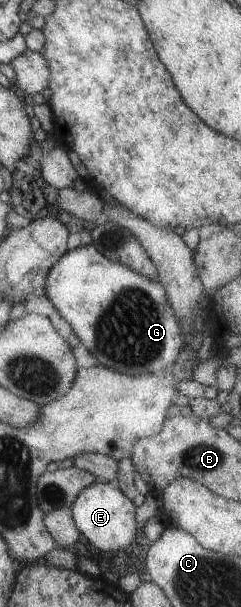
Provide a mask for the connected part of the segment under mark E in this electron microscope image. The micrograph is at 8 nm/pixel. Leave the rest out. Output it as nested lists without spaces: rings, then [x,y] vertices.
[[[95,481],[77,495],[70,508],[82,537],[100,551],[125,549],[137,539],[136,533],[140,528],[136,515],[137,506],[115,482]]]

